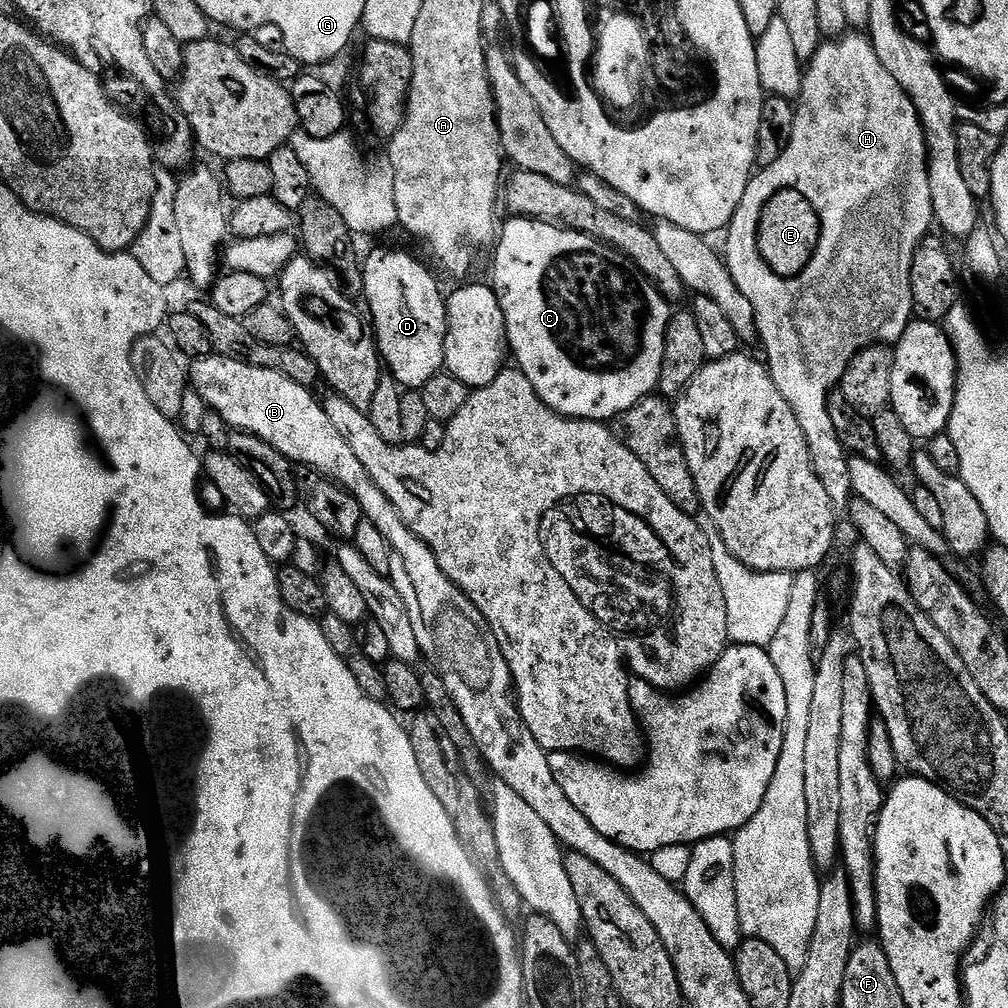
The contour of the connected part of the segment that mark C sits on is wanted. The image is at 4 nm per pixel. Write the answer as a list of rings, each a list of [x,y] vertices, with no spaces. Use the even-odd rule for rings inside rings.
[[[526,216],[509,219],[509,224],[499,229],[498,239],[495,241],[496,257],[492,260],[492,280],[490,287],[496,291],[498,302],[502,306],[502,314],[506,318],[508,331],[508,346],[511,355],[516,355],[515,367],[519,368],[526,378],[530,378],[530,386],[559,416],[568,416],[572,420],[599,420],[601,422],[615,421],[626,410],[634,407],[638,401],[651,396],[660,387],[662,374],[662,358],[666,350],[666,330],[672,320],[673,305],[649,280],[638,275],[632,263],[614,248],[603,244],[581,232],[569,228],[560,228],[556,224],[546,224],[542,220],[530,220]]]

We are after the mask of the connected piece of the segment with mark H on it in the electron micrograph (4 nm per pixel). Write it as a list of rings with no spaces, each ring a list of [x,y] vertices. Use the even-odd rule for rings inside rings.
[[[845,34],[821,43],[820,49],[814,54],[814,58],[807,61],[804,68],[804,81],[795,110],[794,134],[790,134],[790,142],[786,146],[786,150],[782,150],[782,158],[778,158],[778,162],[774,162],[770,166],[760,168],[746,186],[746,194],[742,194],[742,202],[738,202],[738,210],[727,226],[726,237],[728,236],[728,241],[725,242],[724,248],[722,247],[722,255],[734,282],[738,286],[738,290],[742,290],[742,294],[746,294],[746,298],[750,298],[750,306],[754,306],[758,340],[761,345],[764,343],[764,352],[768,355],[768,360],[766,359],[768,373],[772,376],[774,386],[778,386],[782,398],[786,398],[790,410],[794,410],[794,414],[798,418],[798,426],[802,426],[802,434],[806,434],[806,442],[812,455],[814,474],[818,474],[818,482],[822,482],[822,486],[826,486],[826,494],[830,494],[832,507],[837,510],[844,510],[847,509],[849,500],[853,499],[854,496],[850,482],[849,457],[838,438],[838,430],[834,430],[834,422],[830,422],[828,396],[839,389],[840,379],[846,374],[848,364],[863,348],[869,348],[872,344],[895,345],[896,341],[902,338],[906,326],[912,323],[914,319],[912,311],[914,254],[920,249],[920,243],[925,236],[929,235],[931,228],[928,227],[933,227],[934,224],[927,170],[928,149],[924,143],[924,127],[914,110],[914,104],[910,102],[905,91],[898,86],[898,82],[894,82],[894,76],[890,74],[890,70],[886,70],[886,66],[882,66],[882,62],[878,62],[878,54],[874,50],[872,41],[864,34]],[[780,186],[796,186],[800,190],[800,194],[804,196],[804,202],[810,206],[810,210],[816,218],[816,224],[818,224],[816,244],[812,248],[810,258],[804,264],[806,268],[802,270],[800,276],[794,276],[794,278],[776,278],[776,276],[768,274],[768,268],[758,258],[758,254],[762,256],[762,246],[760,246],[762,220],[764,220],[764,214],[766,214],[766,208],[770,206],[770,202],[776,200],[776,194],[770,194],[770,192],[774,192]]]

